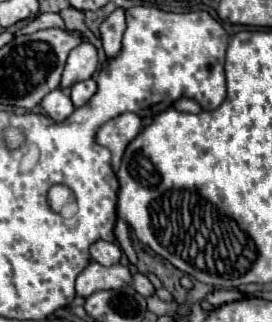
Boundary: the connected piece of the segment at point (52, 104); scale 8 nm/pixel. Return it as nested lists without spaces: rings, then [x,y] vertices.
[[[54,90],[54,92],[46,94],[42,100],[42,108],[56,122],[64,122],[74,112],[74,104],[72,104],[70,96],[62,90]]]

